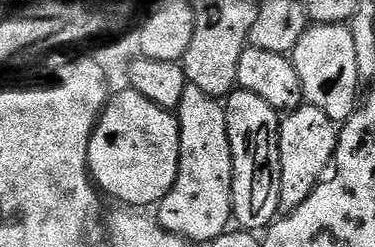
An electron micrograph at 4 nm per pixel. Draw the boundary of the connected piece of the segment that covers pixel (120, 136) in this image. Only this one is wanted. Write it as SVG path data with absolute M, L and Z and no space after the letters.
M124 89L120 95L108 98L99 115L89 141L87 170L104 196L112 195L120 204L136 209L151 209L173 189L180 153L178 118L168 108L149 101L149 97Z

